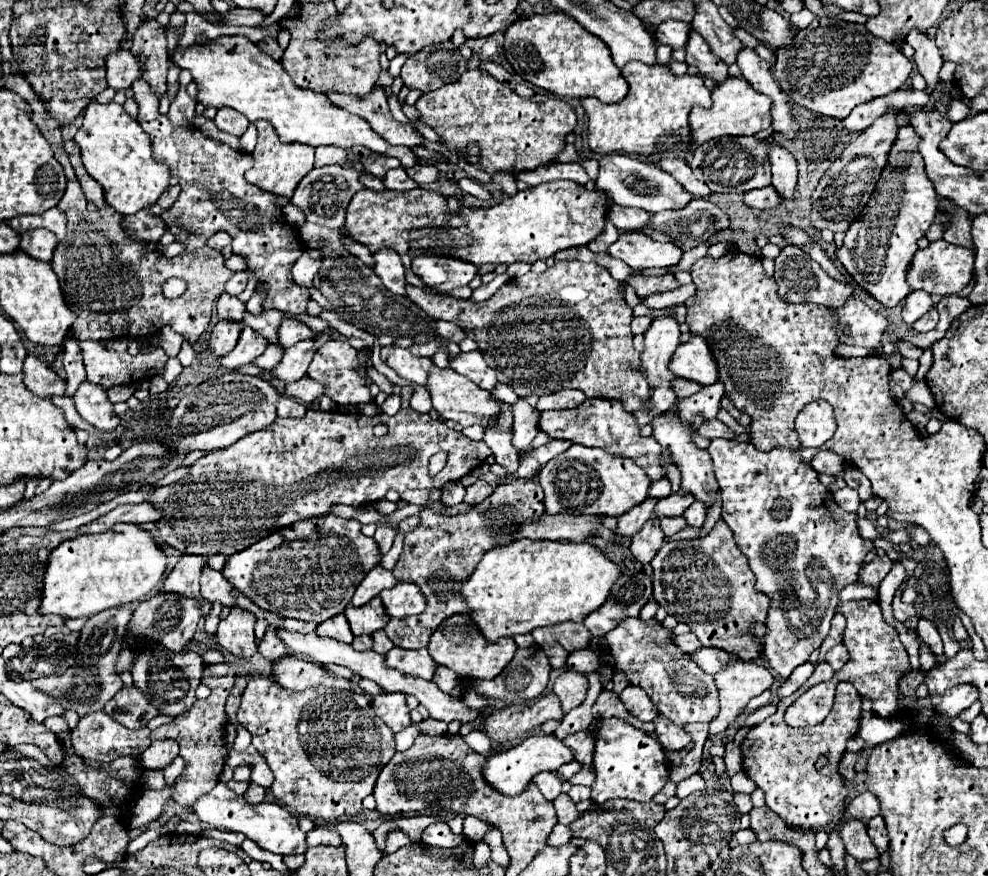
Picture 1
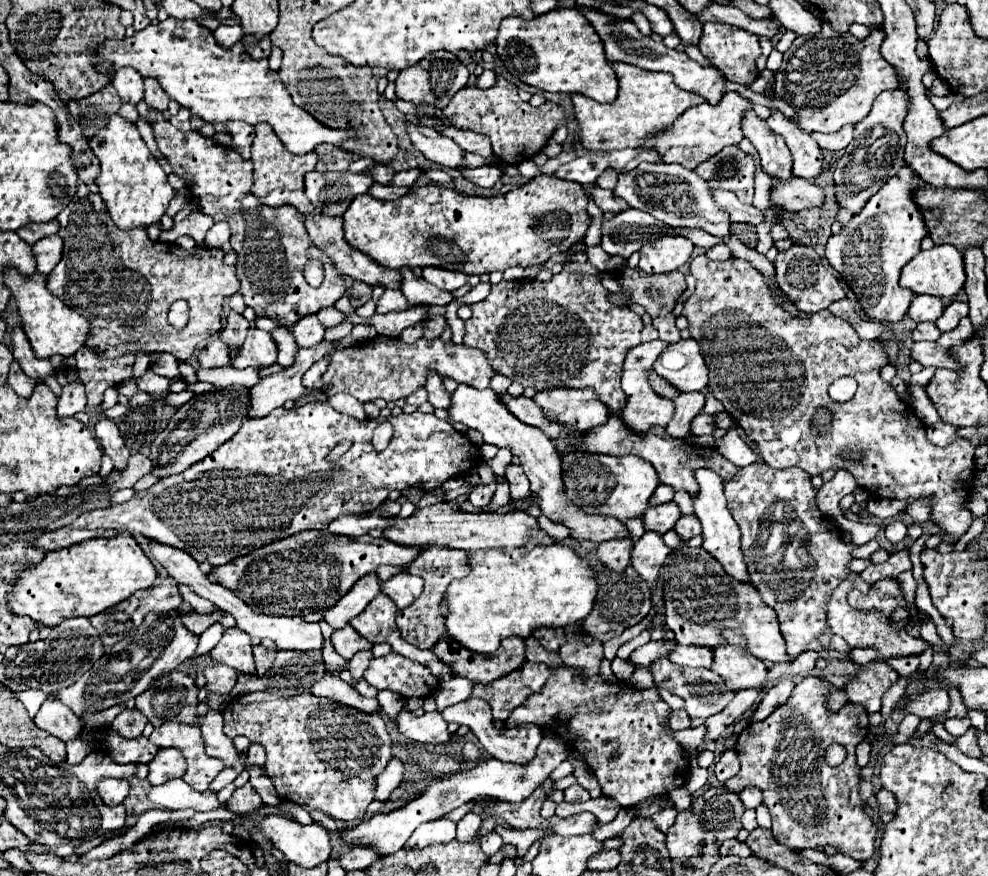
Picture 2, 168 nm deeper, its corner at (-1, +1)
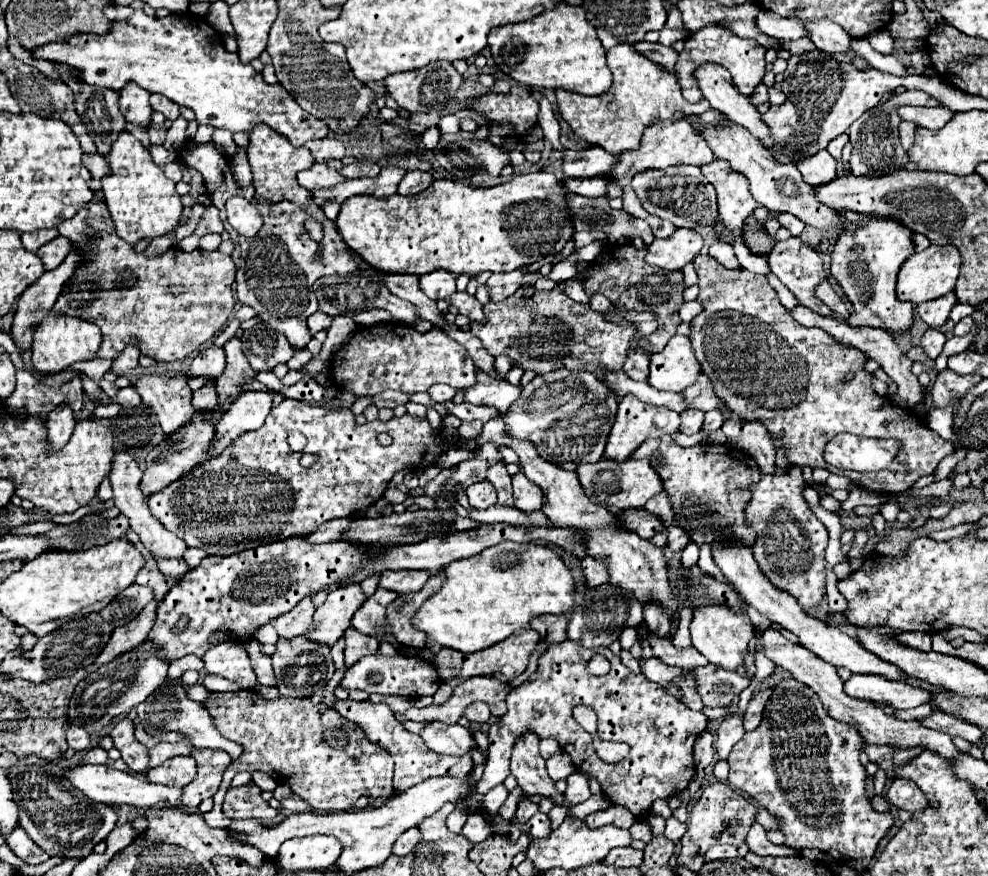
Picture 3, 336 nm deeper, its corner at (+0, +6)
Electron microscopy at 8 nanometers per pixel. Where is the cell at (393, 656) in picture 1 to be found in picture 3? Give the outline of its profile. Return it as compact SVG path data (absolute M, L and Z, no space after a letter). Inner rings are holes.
M381 653L363 657L355 667L349 667L345 671L345 677L341 681L341 687L351 691L351 689L361 689L367 693L379 693L379 695L403 695L403 697L423 697L423 695L433 695L439 689L439 675L433 663L429 663L423 657L405 657L405 655L393 655L393 657L383 657Z

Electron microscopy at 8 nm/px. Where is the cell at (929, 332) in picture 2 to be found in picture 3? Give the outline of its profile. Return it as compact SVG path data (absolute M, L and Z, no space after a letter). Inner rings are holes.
M927 329L925 331L925 335L923 335L923 339L921 339L921 347L925 349L925 353L931 357L931 359L935 359L941 351L943 351L943 345L945 345L945 335L941 333L941 331L937 331L937 329Z

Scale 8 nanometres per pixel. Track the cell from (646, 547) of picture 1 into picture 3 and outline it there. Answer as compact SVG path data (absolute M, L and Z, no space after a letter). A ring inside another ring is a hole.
M659 603L645 605L645 625L657 637L671 639L671 621Z

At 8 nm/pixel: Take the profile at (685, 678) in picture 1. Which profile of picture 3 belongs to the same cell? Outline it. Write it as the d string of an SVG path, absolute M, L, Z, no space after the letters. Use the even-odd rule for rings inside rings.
M711 663L707 667L697 667L693 673L697 679L697 691L707 707L727 707L731 699L751 683L747 677Z

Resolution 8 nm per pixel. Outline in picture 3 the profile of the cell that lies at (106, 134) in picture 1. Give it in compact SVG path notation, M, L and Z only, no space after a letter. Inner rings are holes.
M119 133L119 139L113 143L111 153L107 155L111 175L103 177L103 195L115 229L121 239L135 245L141 239L153 241L155 237L169 235L181 219L183 203L181 195L175 191L175 183L165 177L163 169L157 167L149 151L131 135Z

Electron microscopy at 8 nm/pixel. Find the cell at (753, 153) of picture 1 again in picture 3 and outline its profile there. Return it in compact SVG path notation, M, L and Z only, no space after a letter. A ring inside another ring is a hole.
M711 161L705 165L703 175L713 183L717 191L719 215L717 215L717 239L723 243L733 243L737 237L743 235L745 219L757 207L755 199L749 193L747 179L735 171L725 161Z

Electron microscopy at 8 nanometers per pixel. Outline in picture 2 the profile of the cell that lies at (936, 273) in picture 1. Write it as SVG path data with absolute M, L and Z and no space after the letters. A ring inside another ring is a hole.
M940 244L930 250L922 250L916 254L904 268L900 276L900 286L910 288L914 294L932 294L938 298L952 298L956 296L966 282L966 272L964 272L964 258L962 254L950 244Z

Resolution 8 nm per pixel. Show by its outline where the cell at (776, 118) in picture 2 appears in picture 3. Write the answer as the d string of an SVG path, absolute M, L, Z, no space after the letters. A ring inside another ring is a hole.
M819 151L813 157L805 157L797 163L797 169L803 175L803 181L809 185L823 185L823 183L831 183L833 179L837 179L837 161L827 153L827 151Z

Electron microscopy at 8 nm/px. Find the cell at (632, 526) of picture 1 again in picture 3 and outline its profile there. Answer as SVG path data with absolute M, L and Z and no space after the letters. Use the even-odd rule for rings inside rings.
M587 555L581 561L581 567L583 567L587 587L599 587L599 585L607 583L607 565L605 563L601 563L601 561Z

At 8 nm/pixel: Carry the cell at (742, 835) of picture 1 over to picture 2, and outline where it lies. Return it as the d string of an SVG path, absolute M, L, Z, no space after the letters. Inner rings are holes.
M734 838L734 840L728 840L728 842L724 842L724 844L720 846L720 854L722 854L722 856L726 856L726 854L736 854L736 856L746 858L746 856L752 854L752 850L748 848L746 842L740 842L740 840Z

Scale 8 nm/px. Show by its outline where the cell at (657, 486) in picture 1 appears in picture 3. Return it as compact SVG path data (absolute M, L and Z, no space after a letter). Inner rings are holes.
M661 491L661 493L655 495L653 499L649 499L647 505L645 505L645 509L647 509L651 515L657 515L657 517L663 521L663 527L665 527L665 529L673 523L671 503L669 503L669 497L665 495L665 491Z

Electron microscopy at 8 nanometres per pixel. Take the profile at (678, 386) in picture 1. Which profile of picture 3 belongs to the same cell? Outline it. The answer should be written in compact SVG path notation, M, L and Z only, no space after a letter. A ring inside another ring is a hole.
M641 351L629 353L625 363L623 363L623 371L631 379L635 379L635 381L647 381L647 375L649 375L649 355L641 353Z

